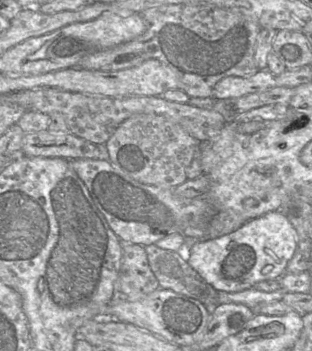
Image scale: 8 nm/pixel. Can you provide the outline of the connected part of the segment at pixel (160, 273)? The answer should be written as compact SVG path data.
M150 244L144 247L151 271L163 289L199 300L210 311L218 304L218 292L176 251Z

